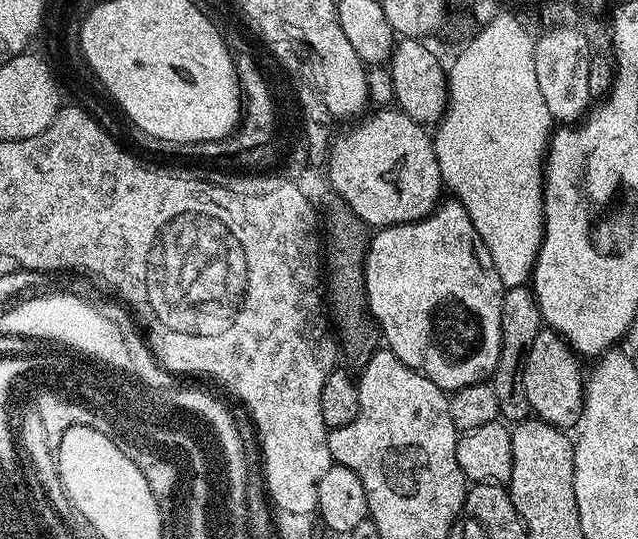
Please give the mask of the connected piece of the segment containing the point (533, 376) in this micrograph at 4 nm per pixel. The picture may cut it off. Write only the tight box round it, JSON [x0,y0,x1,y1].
[521,327,586,431]

